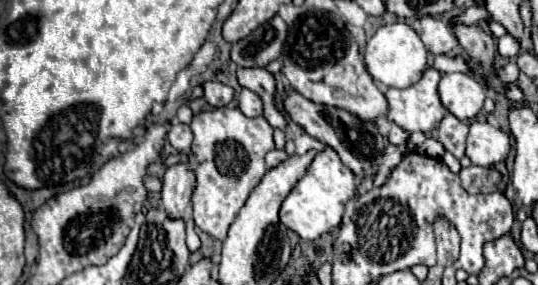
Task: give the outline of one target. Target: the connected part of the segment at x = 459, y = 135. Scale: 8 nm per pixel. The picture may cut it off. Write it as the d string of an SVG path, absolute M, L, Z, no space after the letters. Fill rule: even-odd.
M449 114L439 124L439 142L445 146L447 152L451 152L457 160L461 160L465 156L467 132L469 132L469 126L457 120L453 114Z

